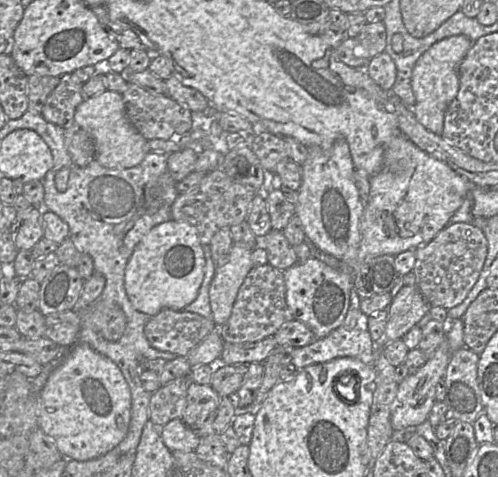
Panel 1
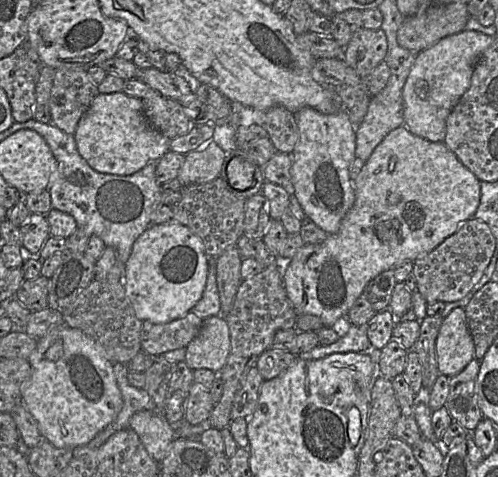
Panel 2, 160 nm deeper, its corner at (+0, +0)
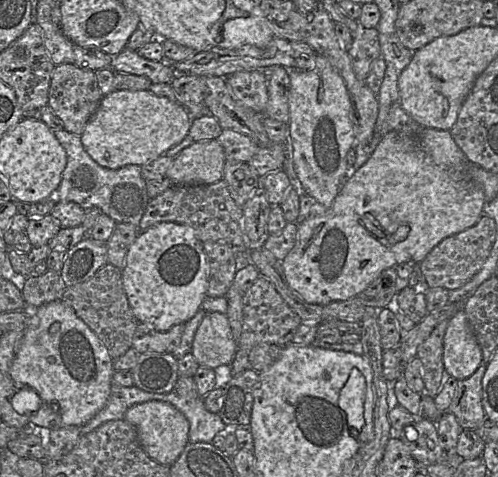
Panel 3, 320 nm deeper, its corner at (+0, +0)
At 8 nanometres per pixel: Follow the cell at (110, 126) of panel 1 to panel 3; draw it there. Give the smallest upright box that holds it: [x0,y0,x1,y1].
[80,90,191,167]

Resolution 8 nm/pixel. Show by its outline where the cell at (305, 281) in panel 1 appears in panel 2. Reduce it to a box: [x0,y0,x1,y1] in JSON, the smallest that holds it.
[282,125,480,327]

